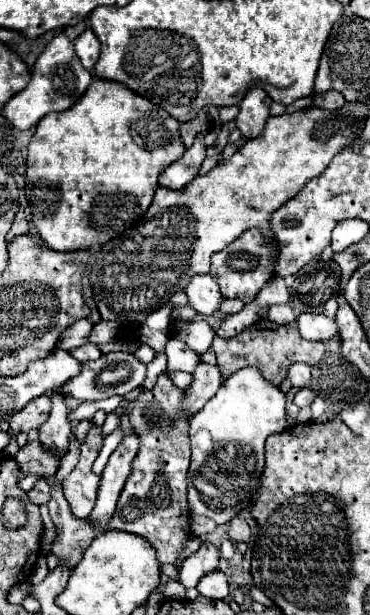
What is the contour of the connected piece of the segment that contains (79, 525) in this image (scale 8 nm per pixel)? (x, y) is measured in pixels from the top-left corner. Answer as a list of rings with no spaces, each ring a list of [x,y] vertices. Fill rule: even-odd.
[[[45,480],[45,482],[51,486],[51,500],[47,506],[59,532],[53,552],[57,554],[59,562],[65,560],[71,568],[75,568],[75,564],[83,558],[85,548],[95,538],[95,532],[91,530],[87,520],[79,520],[71,514],[71,508],[63,496],[61,484],[57,484],[55,480]]]

